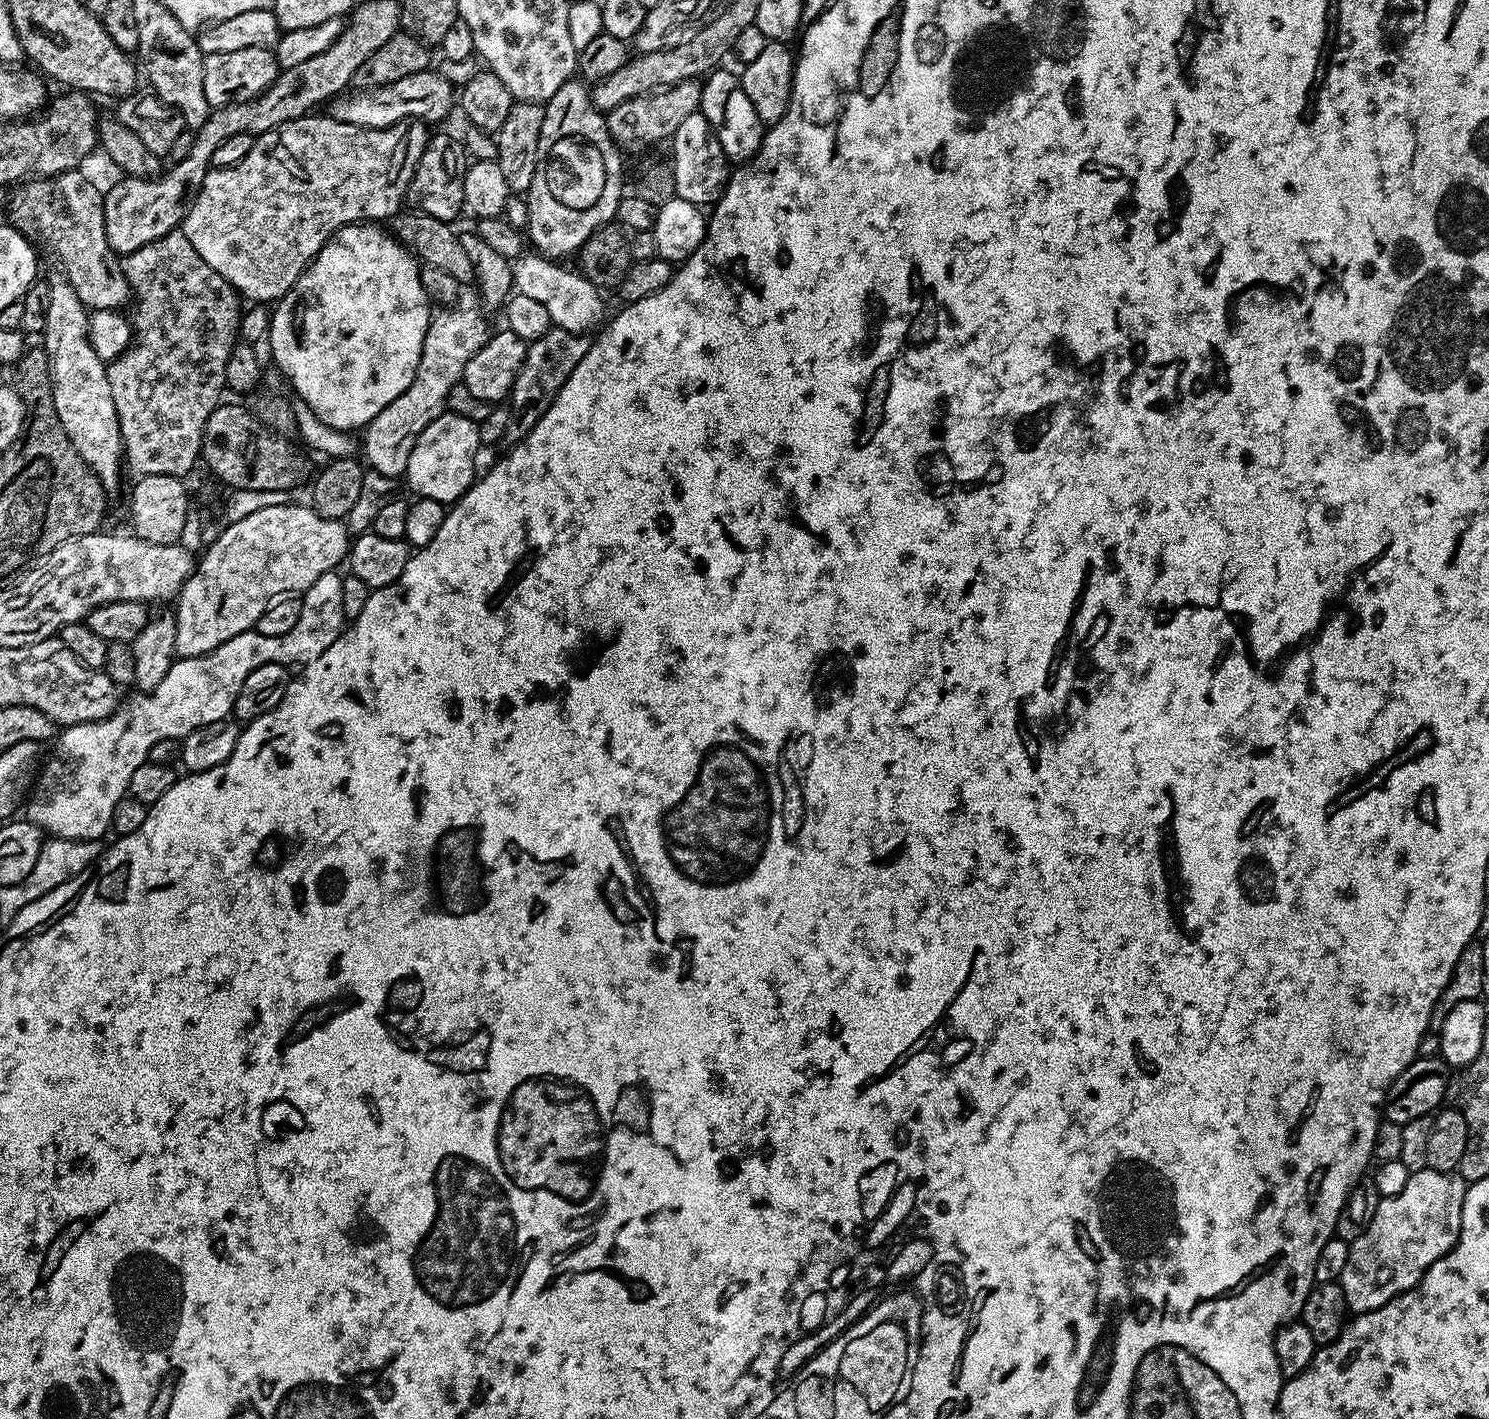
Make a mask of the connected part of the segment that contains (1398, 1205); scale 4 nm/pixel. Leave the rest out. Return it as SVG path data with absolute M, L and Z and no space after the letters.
M1427 1167L1411 1173L1400 1194L1380 1199L1378 1210L1374 1210L1374 1218L1370 1218L1370 1226L1366 1226L1362 1238L1351 1241L1350 1258L1346 1258L1346 1270L1342 1270L1338 1281L1344 1291L1349 1313L1359 1314L1381 1308L1395 1296L1409 1292L1424 1277L1426 1270L1438 1262L1438 1258L1456 1247L1462 1226L1465 1187L1465 1180L1456 1172L1439 1172Z

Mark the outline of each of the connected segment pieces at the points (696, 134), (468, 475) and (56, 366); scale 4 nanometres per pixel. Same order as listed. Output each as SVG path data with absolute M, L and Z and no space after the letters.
M692 112L690 118L685 118L682 126L678 126L678 130L672 133L671 144L670 171L675 195L697 206L715 205L730 179L730 158L722 150L722 142L718 142L712 123L705 118L703 112Z
M445 411L443 416L434 418L434 422L430 422L417 438L410 454L406 481L417 497L434 498L439 504L451 506L477 479L476 451L479 448L482 448L479 423Z
M61 278L53 282L47 294L42 351L48 361L46 380L52 390L50 403L74 450L92 467L105 493L112 494L120 484L120 462L122 466L126 455L112 393L113 381L108 380L109 365L94 350L88 329L90 312L76 293L76 287Z

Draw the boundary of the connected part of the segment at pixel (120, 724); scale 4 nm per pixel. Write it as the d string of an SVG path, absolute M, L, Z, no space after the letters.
M333 570L322 574L322 578L318 578L318 582L314 582L314 586L303 593L302 618L298 618L298 626L294 626L294 630L281 636L267 636L255 630L243 632L230 638L230 642L222 642L222 646L204 656L177 658L172 661L166 678L158 682L154 691L136 690L133 696L125 695L116 709L98 722L67 725L55 737L56 749L49 760L47 757L43 761L26 801L27 820L44 829L45 833L62 840L100 840L103 832L107 833L112 827L114 806L118 806L120 799L128 795L128 783L134 770L149 763L148 751L156 742L163 739L169 742L183 741L184 737L210 722L229 719L233 715L232 707L238 698L238 690L242 690L242 682L246 682L246 674L250 674L250 670L258 670L258 666L267 664L306 665L321 656L340 637L346 627L342 602L343 580L344 576Z

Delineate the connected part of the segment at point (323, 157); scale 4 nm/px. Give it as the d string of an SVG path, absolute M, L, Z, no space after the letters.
M327 114L316 115L300 116L296 120L286 122L274 130L263 132L261 136L255 137L249 152L244 157L237 159L231 165L233 168L228 168L230 166L213 167L206 174L200 187L200 193L196 195L196 201L184 213L182 235L190 240L194 250L198 250L202 262L206 262L206 266L210 266L222 279L227 280L245 301L272 300L271 302L279 302L296 285L296 279L311 264L312 259L320 253L321 246L328 243L330 234L335 233L336 229L344 227L345 224L384 222L380 220L386 219L387 216L395 217L401 211L400 203L402 205L405 203L408 195L408 183L412 181L414 170L428 145L429 125L419 120L403 120L401 124L391 124L389 128L359 128L353 124L339 124L334 117Z

